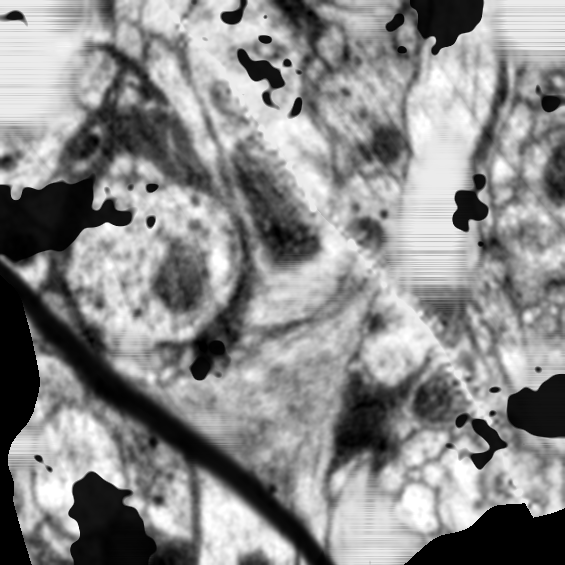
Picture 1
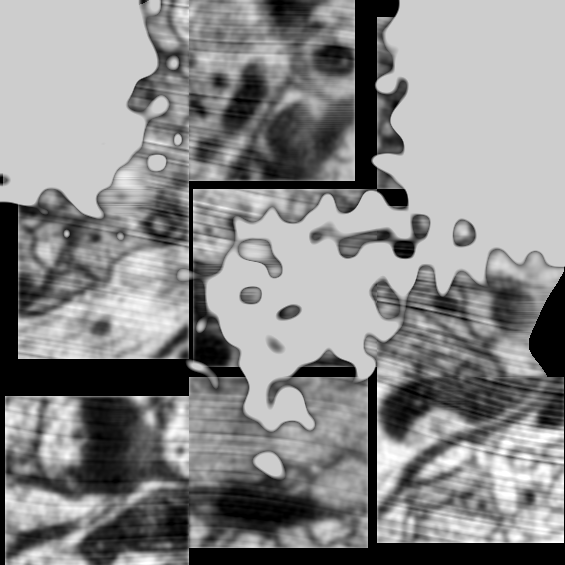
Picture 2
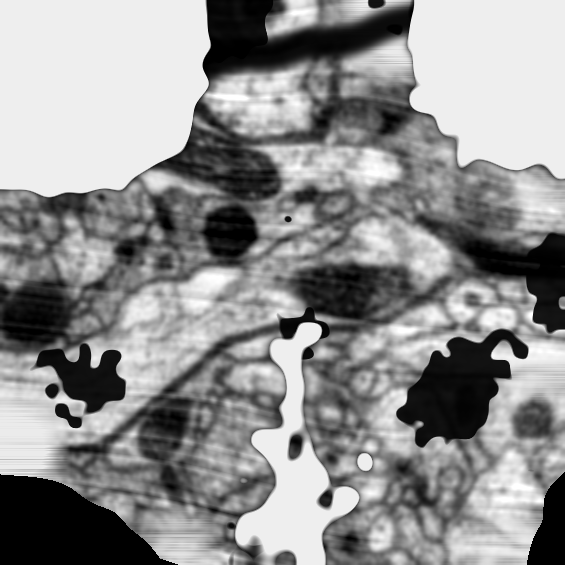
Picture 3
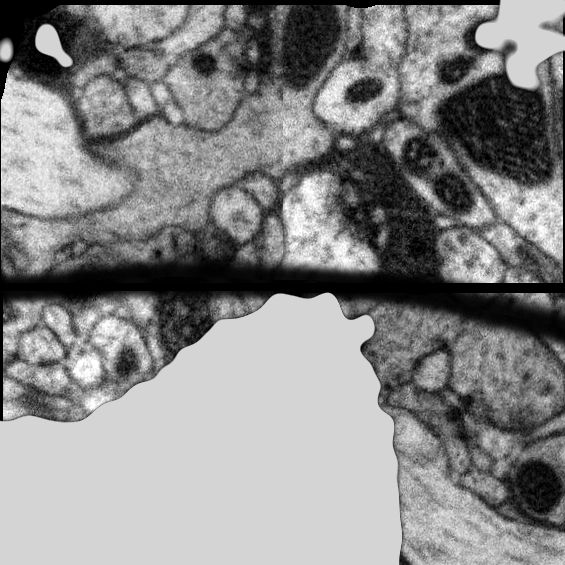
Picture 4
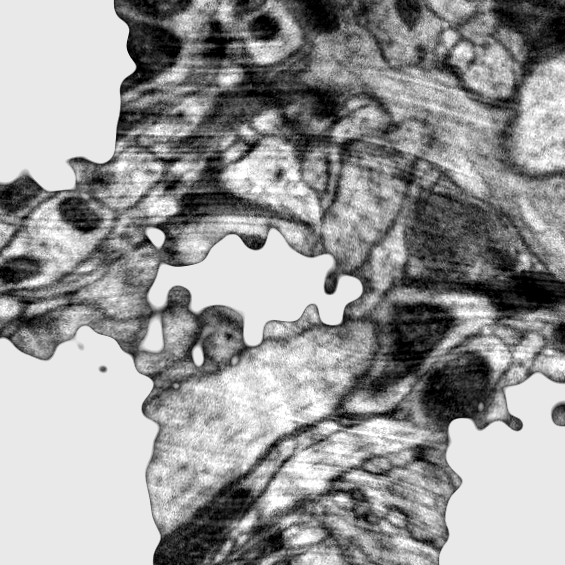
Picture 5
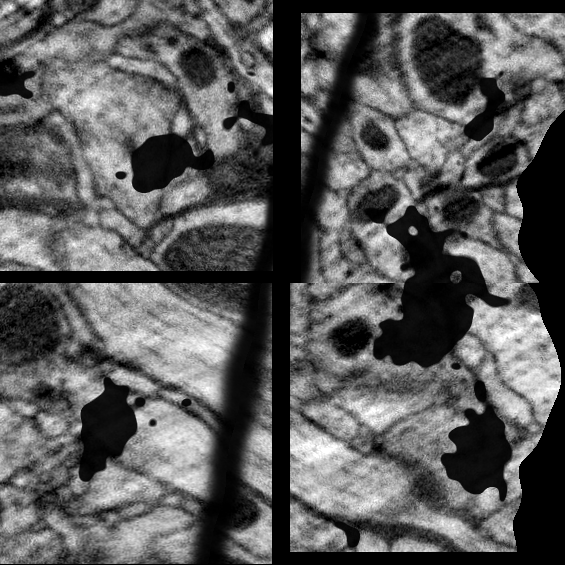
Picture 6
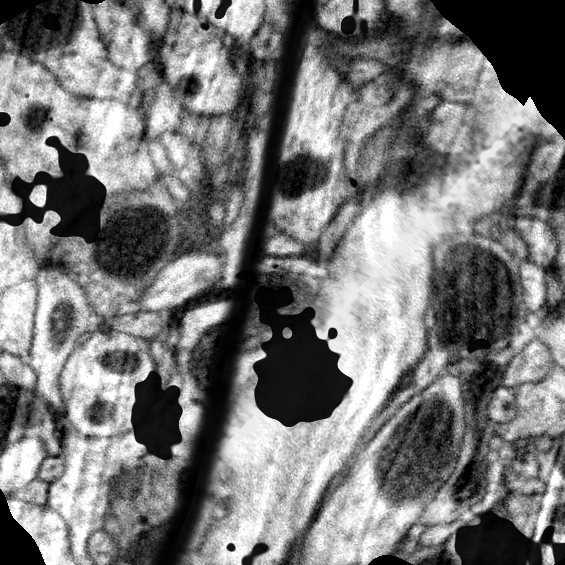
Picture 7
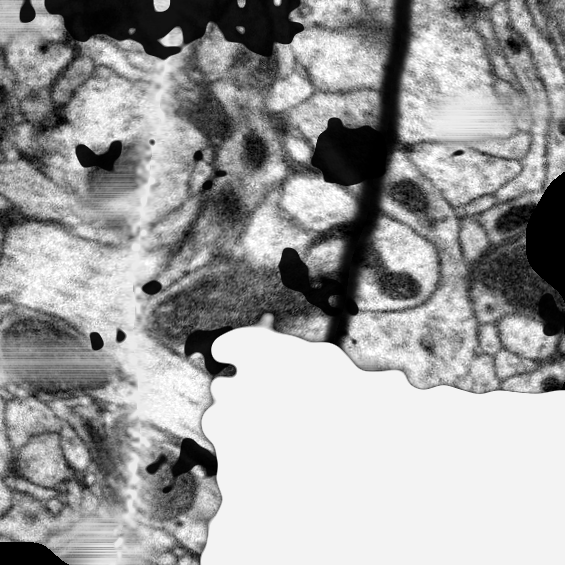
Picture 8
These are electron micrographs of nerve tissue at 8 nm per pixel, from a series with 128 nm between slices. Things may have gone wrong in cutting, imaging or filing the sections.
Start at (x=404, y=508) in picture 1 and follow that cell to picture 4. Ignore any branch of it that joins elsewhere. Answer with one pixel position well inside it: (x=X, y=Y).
(x=36, y=347)

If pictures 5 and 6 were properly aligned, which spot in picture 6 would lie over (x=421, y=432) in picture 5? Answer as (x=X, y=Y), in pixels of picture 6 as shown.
(x=35, y=364)

